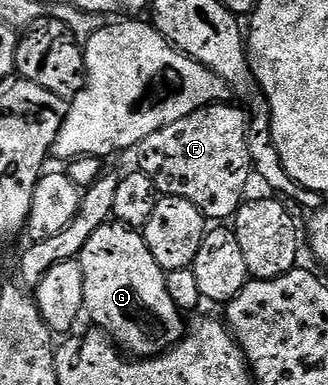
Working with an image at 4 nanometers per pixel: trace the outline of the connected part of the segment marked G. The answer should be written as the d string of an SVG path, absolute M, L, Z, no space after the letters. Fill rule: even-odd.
M121 223L101 225L92 239L84 243L84 251L80 258L84 271L84 309L95 321L97 328L105 333L119 350L138 359L158 357L168 353L187 332L187 322L182 322L183 310L176 307L172 295L168 293L166 282L167 270L156 263L152 251L148 247L145 236L137 228Z

